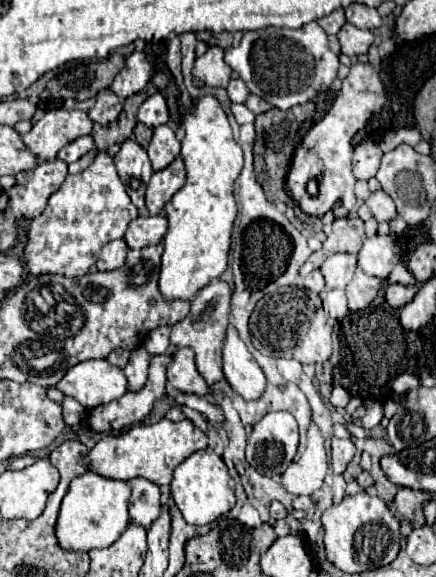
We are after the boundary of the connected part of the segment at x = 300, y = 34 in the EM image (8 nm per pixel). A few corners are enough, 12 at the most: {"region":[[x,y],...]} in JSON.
{"region":[[247,31],[225,63],[281,111],[327,91],[327,33]]}

